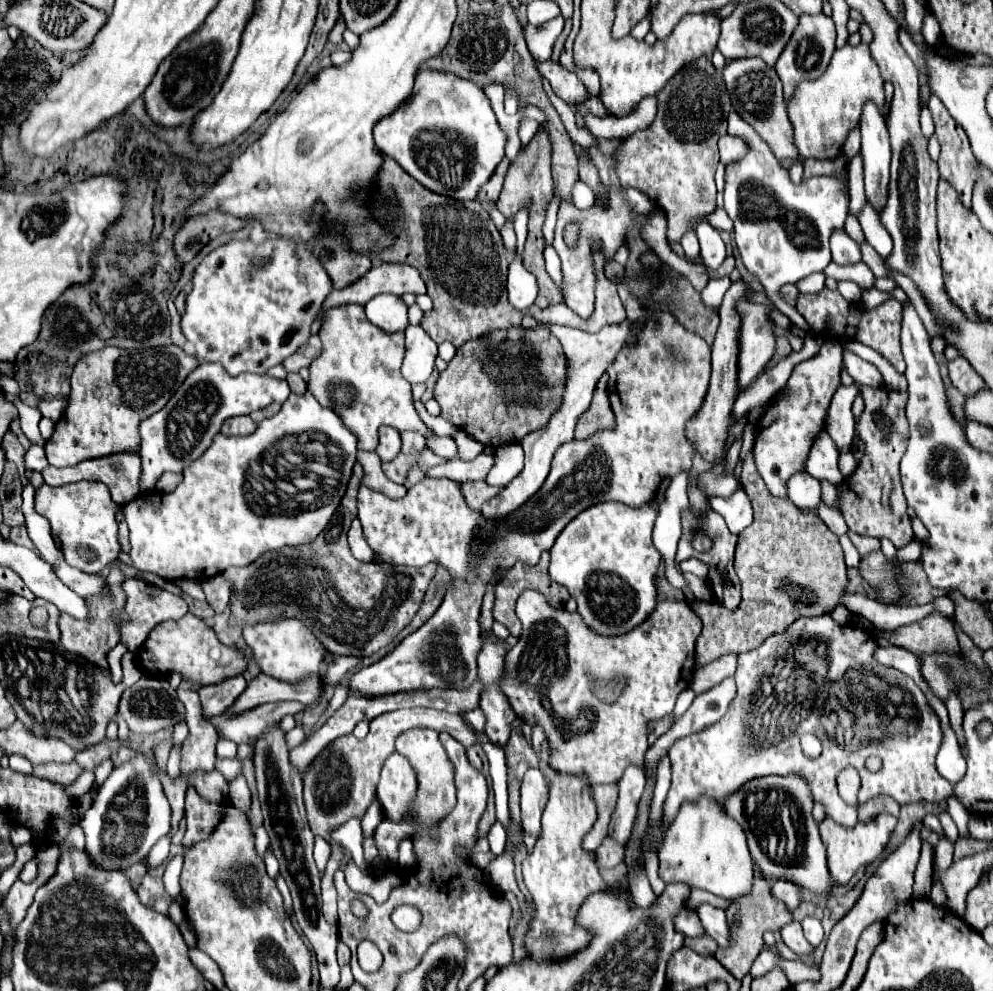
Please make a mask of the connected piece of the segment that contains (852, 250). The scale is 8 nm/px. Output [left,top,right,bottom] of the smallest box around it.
[830,231,860,265]

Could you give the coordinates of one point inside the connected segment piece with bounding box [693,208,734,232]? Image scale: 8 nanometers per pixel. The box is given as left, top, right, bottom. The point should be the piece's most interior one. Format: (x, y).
(720, 220)

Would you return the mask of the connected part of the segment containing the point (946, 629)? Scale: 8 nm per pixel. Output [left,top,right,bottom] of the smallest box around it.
[876,611,958,653]

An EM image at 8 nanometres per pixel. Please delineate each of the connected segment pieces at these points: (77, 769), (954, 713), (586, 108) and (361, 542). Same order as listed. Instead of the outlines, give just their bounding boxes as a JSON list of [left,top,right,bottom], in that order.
[[34,761,82,787],[946,693,966,757],[576,97,611,126],[348,519,374,561]]

